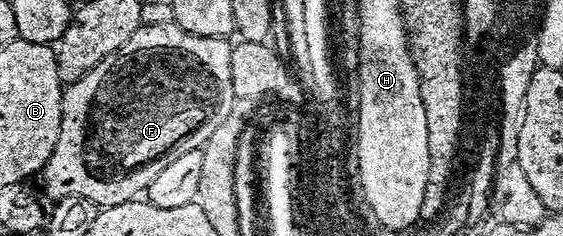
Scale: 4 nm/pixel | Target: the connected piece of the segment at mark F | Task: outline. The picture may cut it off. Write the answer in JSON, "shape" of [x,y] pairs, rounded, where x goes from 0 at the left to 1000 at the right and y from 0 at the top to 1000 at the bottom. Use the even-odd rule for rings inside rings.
{"shape":[[[311,89],[297,93],[250,106],[213,216],[112,373],[103,597],[75,712],[87,847],[160,835],[181,886],[236,856],[261,814],[266,767],[295,699],[330,665],[337,631],[361,627],[380,547],[409,496],[421,428],[412,339],[414,186],[403,161],[352,157],[330,140]]]}

